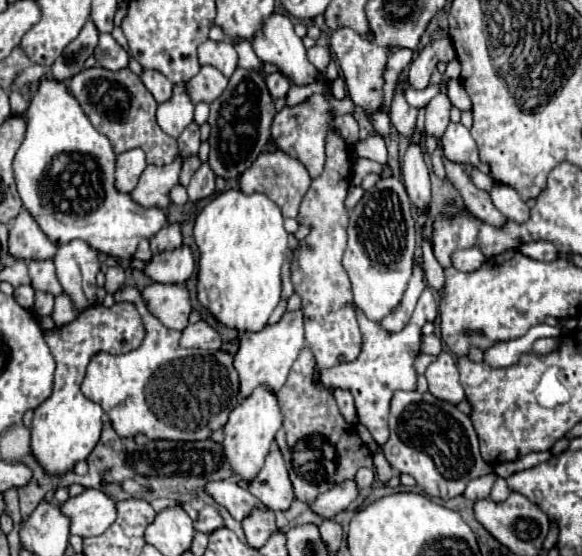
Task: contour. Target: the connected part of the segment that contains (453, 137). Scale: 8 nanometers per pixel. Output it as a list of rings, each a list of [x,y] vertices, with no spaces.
[[[460,122],[448,124],[448,128],[442,136],[442,144],[444,144],[446,158],[450,158],[452,162],[471,164],[485,174],[489,173],[488,165],[480,162],[478,148],[470,136],[470,130],[466,130]]]

